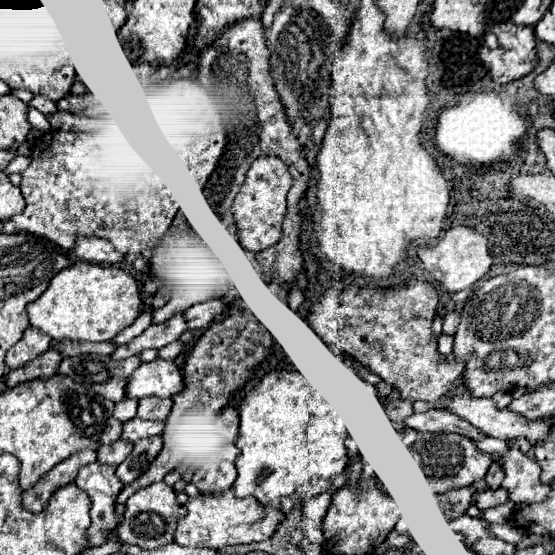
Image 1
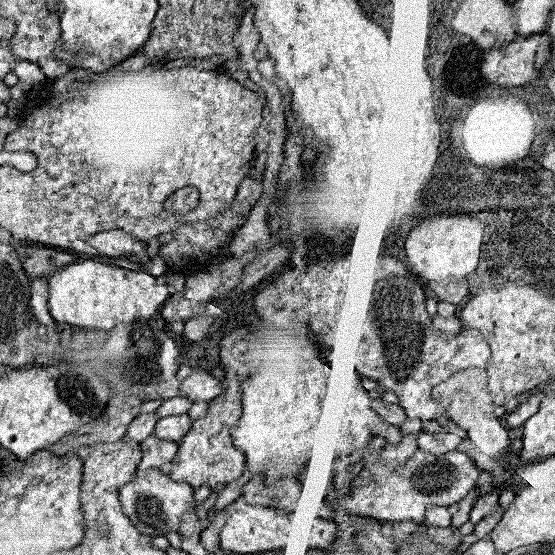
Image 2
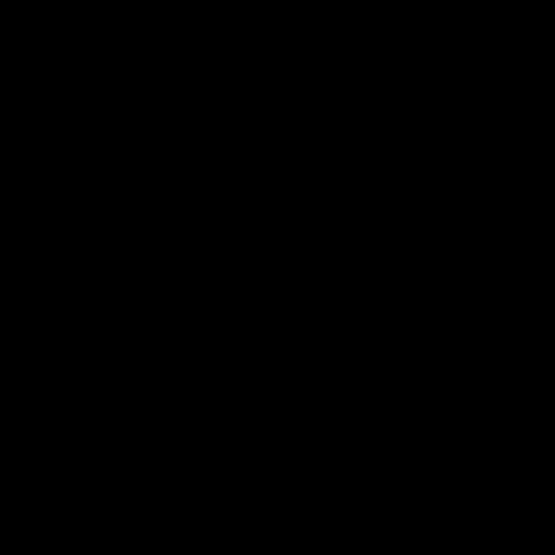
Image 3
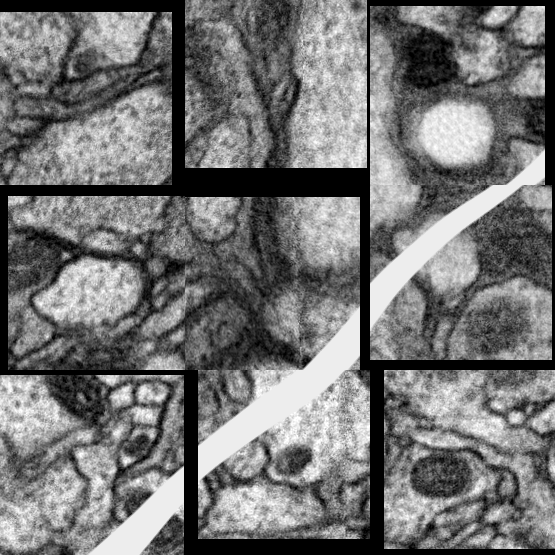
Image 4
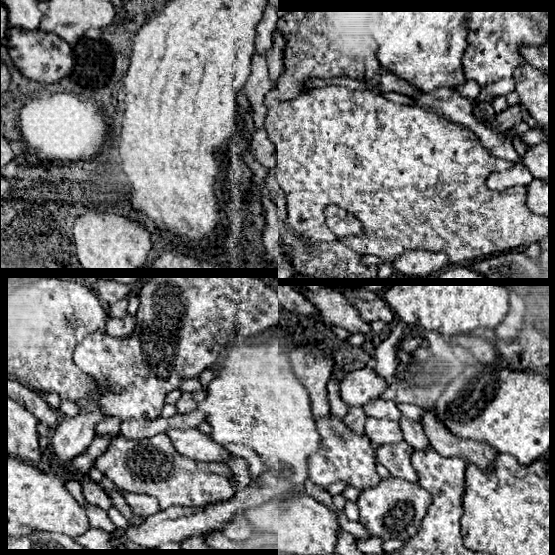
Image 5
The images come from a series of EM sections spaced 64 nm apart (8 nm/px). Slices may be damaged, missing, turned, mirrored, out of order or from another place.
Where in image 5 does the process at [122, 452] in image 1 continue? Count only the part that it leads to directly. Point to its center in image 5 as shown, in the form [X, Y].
[412, 433]

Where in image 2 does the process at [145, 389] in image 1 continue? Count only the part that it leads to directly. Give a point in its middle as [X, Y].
[201, 386]

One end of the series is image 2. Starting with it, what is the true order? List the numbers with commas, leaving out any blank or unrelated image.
2, 5, 4, 1

